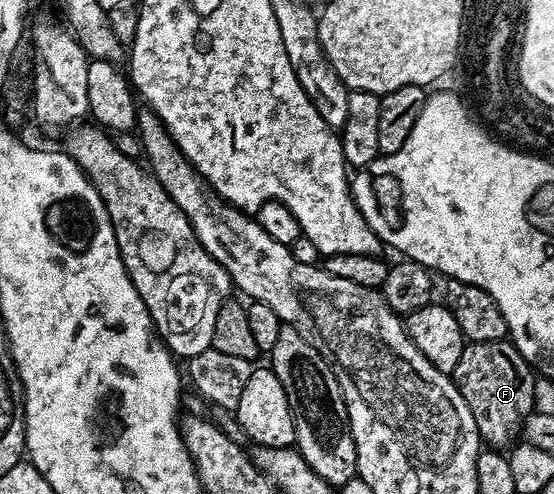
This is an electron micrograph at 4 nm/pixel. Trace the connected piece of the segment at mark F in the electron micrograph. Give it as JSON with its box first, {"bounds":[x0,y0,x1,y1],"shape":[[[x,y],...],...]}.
{"bounds":[452,342,535,449],"shape":[[[513,342],[467,343],[460,353],[460,361],[456,361],[452,378],[460,397],[464,397],[468,409],[472,409],[479,440],[490,449],[509,448],[515,442],[513,439],[519,438],[526,418],[534,411],[535,368],[515,349]]]}

